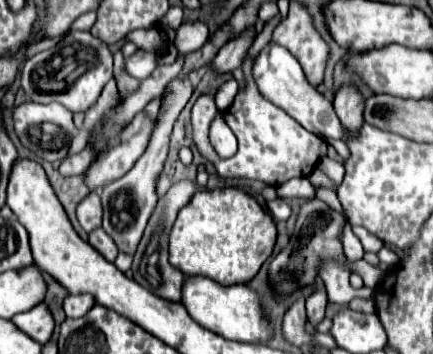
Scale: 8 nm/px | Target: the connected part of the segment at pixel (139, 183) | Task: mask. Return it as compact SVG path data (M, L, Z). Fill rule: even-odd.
M187 76L181 78L181 80L173 78L167 86L169 86L169 92L167 92L165 102L163 102L161 110L157 114L147 150L143 152L143 156L135 162L135 166L121 180L115 180L115 184L109 184L101 190L103 230L115 240L119 250L123 250L127 254L135 254L135 248L137 248L137 244L139 244L139 240L145 232L147 220L151 218L151 212L155 210L155 204L159 200L155 186L157 186L157 180L163 172L163 166L165 166L165 160L167 160L167 154L169 154L169 136L171 136L175 120L179 118L183 106L187 104L187 100L193 94L193 86L191 86L191 80Z

